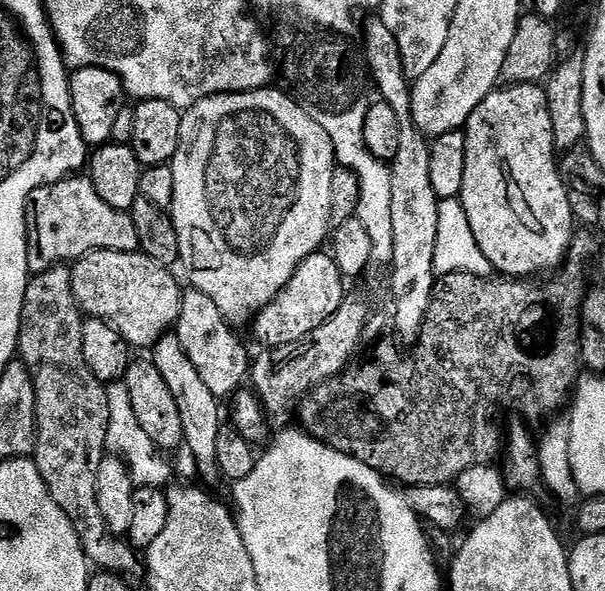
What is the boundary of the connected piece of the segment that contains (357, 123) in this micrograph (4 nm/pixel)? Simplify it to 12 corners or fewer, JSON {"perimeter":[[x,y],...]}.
{"perimeter":[[363,107],[326,118],[338,165],[359,182],[372,263],[394,256],[391,167],[365,148]]}

